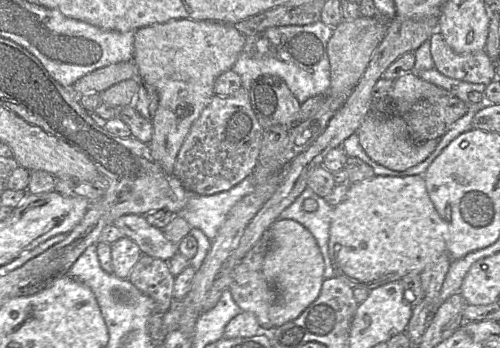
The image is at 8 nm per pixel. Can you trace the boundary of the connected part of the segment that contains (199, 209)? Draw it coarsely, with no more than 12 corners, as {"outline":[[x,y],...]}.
{"outline":[[248,176],[227,191],[191,194],[176,215],[212,241],[232,207],[253,190]]}

